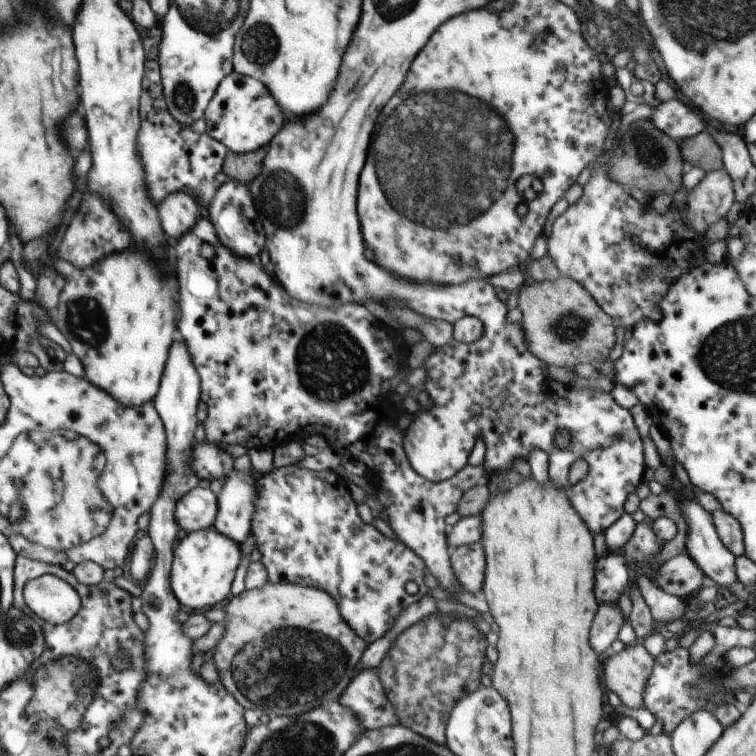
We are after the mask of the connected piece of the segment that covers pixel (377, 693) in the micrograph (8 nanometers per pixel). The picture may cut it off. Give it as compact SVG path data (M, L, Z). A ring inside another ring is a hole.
M366 669L356 674L340 702L348 712L352 710L363 729L400 723L392 703L385 695L376 669Z

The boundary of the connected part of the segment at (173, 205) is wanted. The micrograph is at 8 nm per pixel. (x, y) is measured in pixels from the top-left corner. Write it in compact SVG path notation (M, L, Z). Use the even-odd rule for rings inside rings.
M186 193L168 195L168 200L158 206L160 222L164 232L170 238L178 240L196 226L198 219L202 218L198 209L197 200Z

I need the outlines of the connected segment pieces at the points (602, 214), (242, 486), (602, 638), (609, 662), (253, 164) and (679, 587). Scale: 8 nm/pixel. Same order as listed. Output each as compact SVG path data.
M597 164L588 182L583 185L583 195L554 220L547 238L549 254L562 277L581 284L594 295L594 300L607 315L620 320L626 330L632 330L641 320L660 320L660 302L684 273L698 266L695 255L704 249L706 231L711 224L728 214L734 201L732 179L722 168L705 174L700 183L688 193L685 207L678 208L672 204L661 213L640 204L628 189L608 176L605 164Z
M252 471L230 473L217 495L218 510L213 526L238 544L249 536L259 493L256 486L258 479Z
M602 603L598 609L598 616L590 630L590 644L596 652L610 650L610 645L618 639L618 632L628 617L622 615L622 610L616 603Z
M642 644L626 646L618 653L606 654L602 664L604 673L602 680L610 692L615 692L622 704L628 708L644 708L643 694L645 684L651 677L655 665L655 658L648 653Z
M266 148L246 154L229 151L221 171L231 178L230 180L248 186L260 174L265 154Z
M684 553L662 563L654 582L664 592L685 599L698 592L707 580L699 566Z

